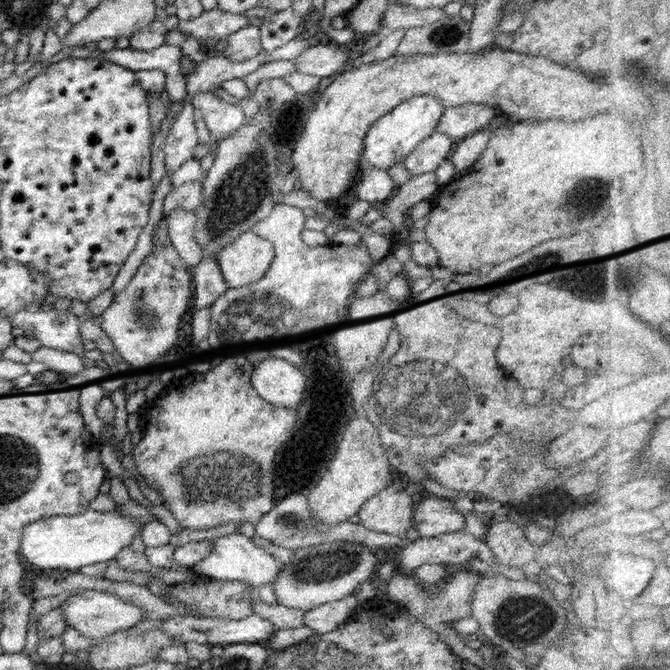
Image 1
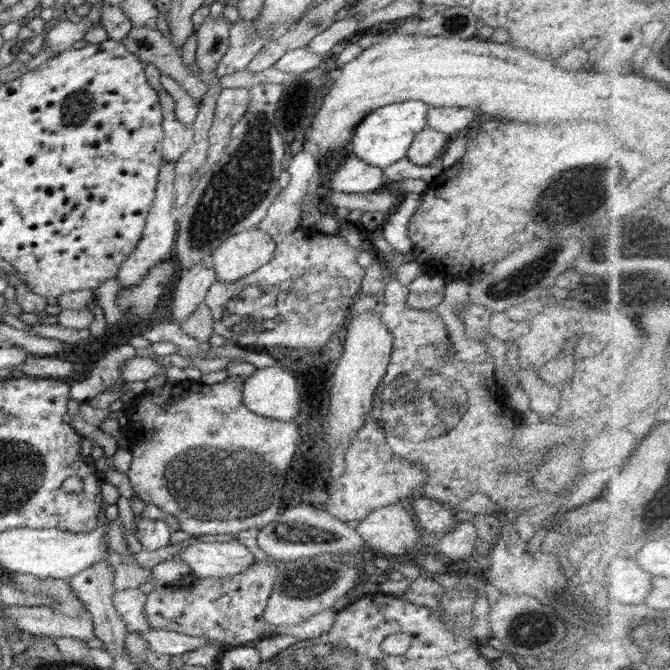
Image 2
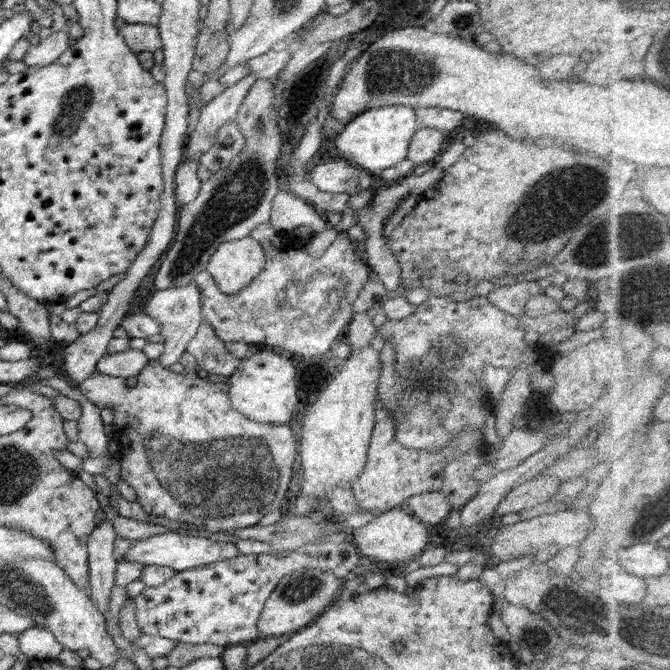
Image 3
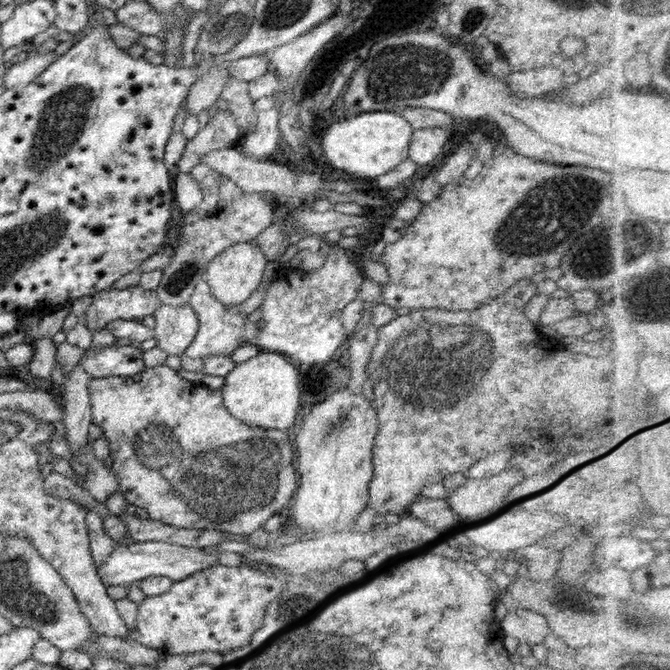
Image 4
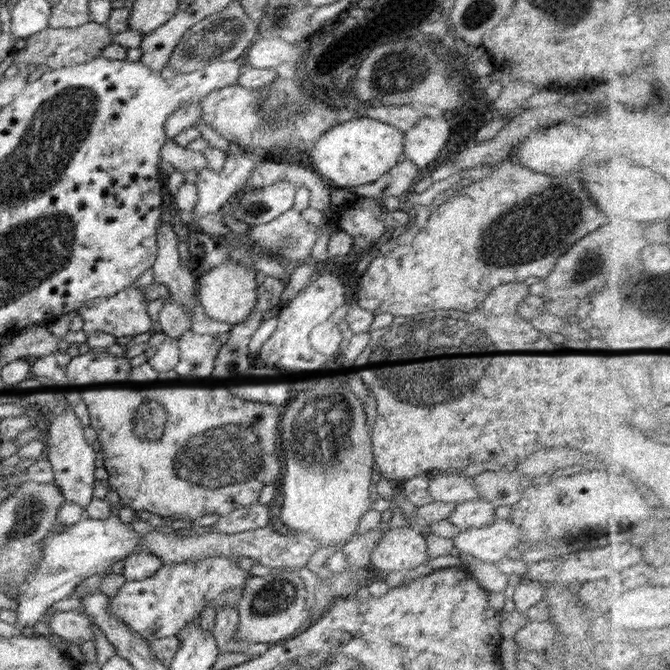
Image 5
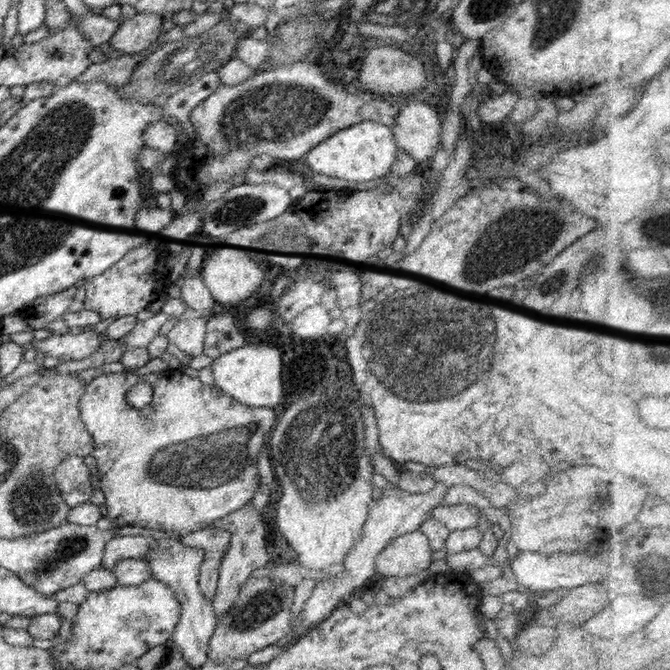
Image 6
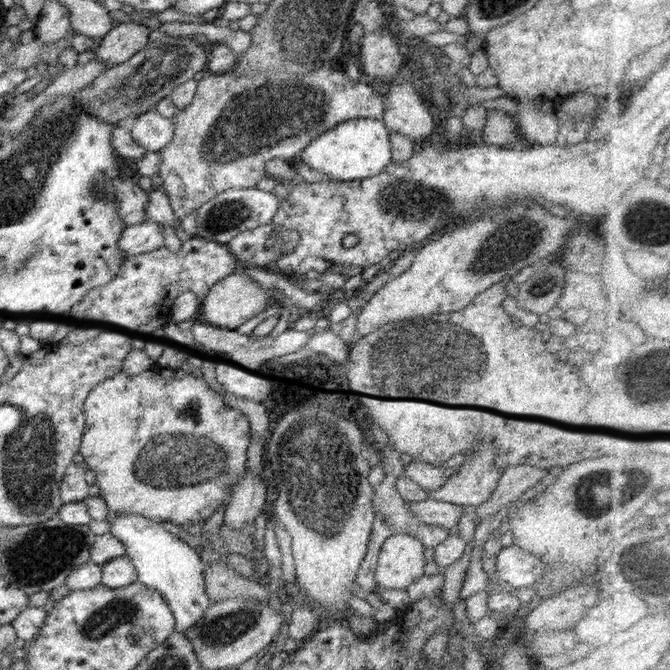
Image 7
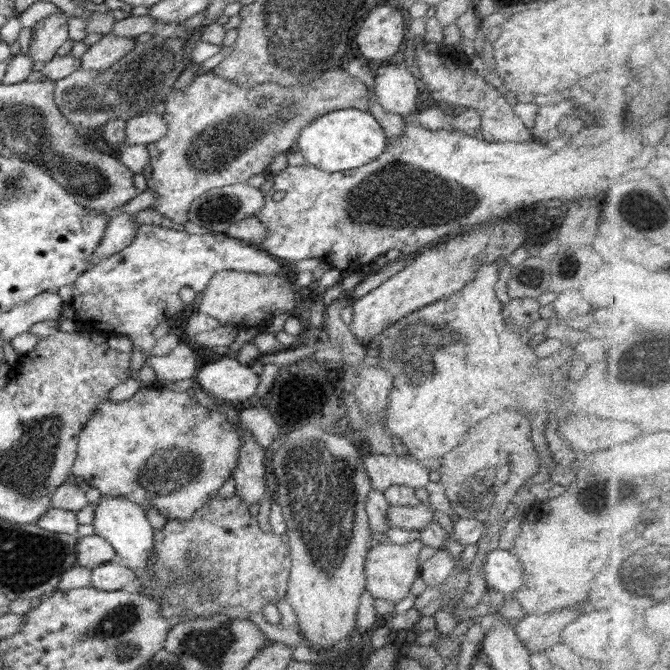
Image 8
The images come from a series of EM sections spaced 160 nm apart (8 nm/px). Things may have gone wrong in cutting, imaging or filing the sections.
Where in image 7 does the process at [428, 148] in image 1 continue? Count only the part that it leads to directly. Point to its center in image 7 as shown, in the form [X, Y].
[404, 112]

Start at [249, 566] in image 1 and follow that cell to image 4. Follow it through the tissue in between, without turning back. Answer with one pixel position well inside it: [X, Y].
[135, 562]

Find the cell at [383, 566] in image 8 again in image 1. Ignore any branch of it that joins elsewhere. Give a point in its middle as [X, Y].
[390, 512]

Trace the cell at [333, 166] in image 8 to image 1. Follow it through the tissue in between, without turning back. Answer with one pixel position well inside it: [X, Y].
[394, 137]

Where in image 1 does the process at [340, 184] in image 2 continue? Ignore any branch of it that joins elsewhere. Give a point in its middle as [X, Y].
[373, 185]

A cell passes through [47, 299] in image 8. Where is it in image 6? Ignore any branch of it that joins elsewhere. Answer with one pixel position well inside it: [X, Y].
[39, 316]

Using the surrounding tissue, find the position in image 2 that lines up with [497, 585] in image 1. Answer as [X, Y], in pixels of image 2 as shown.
[498, 591]

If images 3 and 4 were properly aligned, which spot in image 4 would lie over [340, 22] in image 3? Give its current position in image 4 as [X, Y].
[341, 24]

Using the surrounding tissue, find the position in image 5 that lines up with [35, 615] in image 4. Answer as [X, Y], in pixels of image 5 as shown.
[30, 598]

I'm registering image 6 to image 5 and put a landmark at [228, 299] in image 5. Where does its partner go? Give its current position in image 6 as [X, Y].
[230, 274]

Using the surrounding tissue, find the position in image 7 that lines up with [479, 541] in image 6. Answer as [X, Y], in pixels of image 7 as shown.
[478, 542]

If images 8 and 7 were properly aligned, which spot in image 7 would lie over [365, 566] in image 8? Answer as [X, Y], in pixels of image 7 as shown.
[366, 560]

